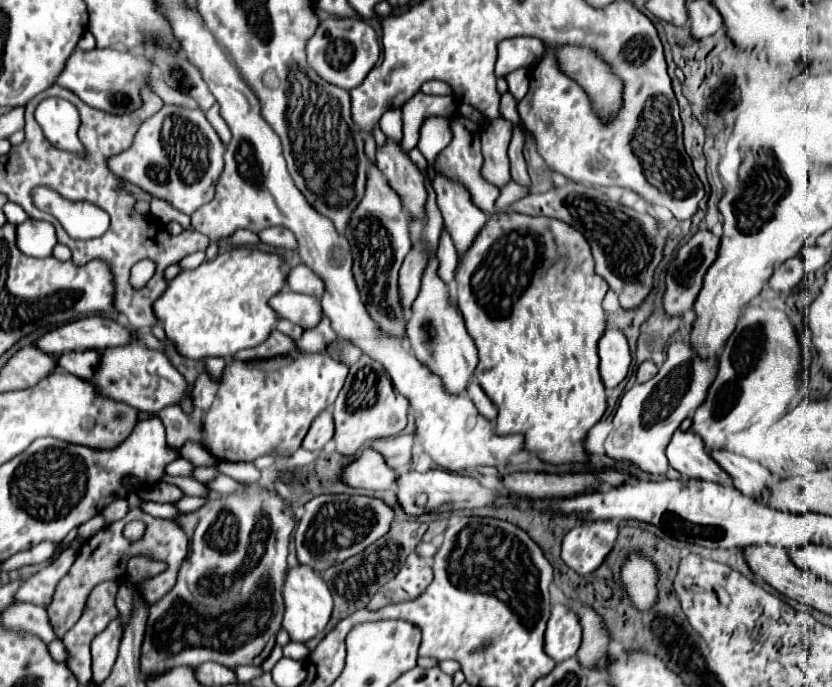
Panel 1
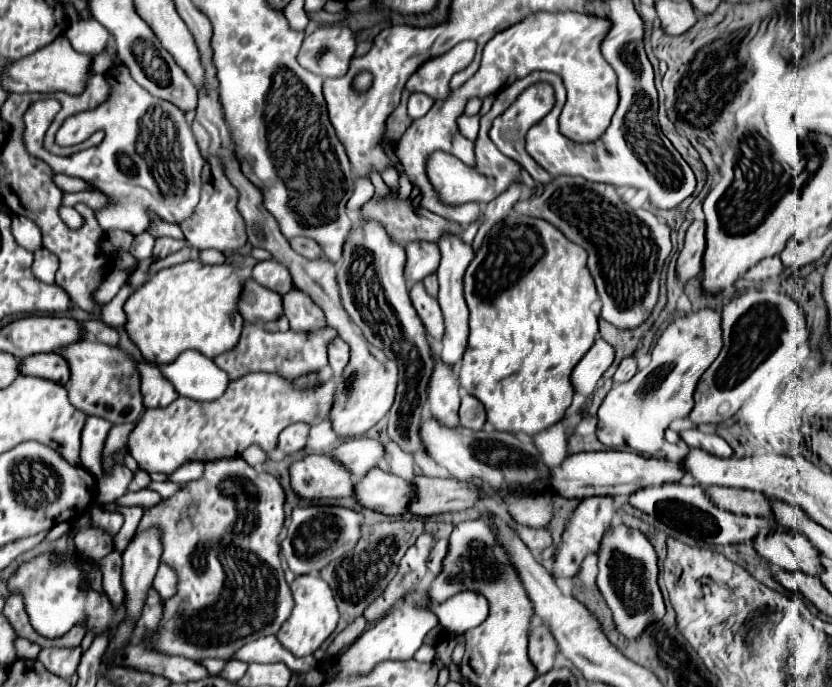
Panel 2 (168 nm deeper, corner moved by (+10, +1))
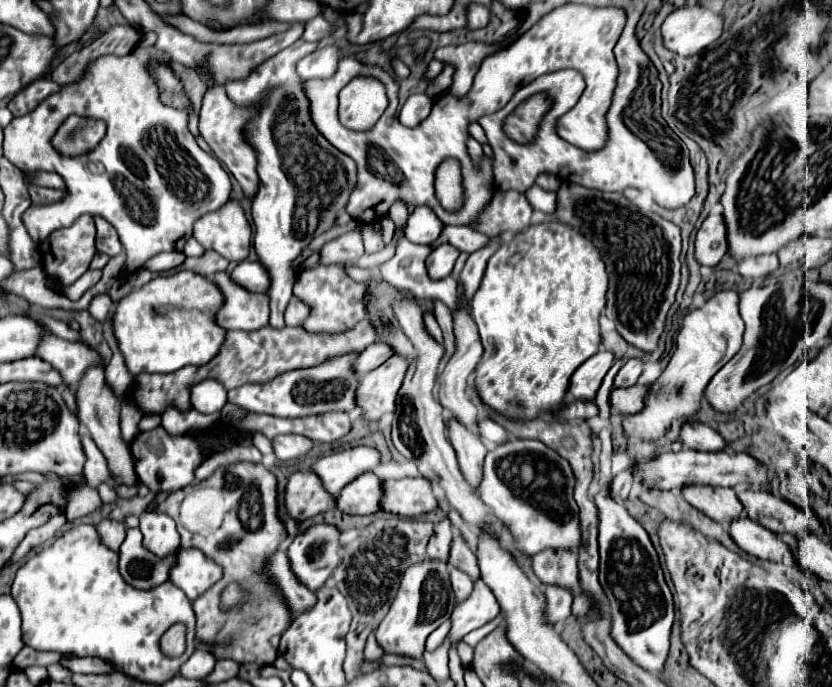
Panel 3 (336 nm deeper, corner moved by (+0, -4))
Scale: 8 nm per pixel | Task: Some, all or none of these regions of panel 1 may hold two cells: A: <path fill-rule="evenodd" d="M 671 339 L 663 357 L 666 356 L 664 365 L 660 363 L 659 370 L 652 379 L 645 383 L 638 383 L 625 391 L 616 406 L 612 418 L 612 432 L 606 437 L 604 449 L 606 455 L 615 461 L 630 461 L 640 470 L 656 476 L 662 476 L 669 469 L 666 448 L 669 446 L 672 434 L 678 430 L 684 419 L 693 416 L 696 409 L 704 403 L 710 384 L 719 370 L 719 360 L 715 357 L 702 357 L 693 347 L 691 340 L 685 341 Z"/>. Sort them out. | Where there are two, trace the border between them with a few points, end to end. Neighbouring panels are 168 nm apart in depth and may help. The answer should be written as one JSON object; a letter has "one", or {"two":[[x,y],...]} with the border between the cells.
{"A":"one"}

